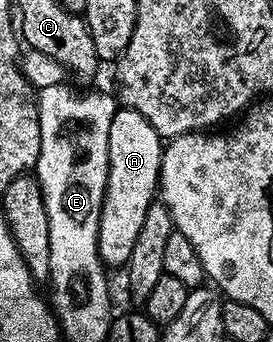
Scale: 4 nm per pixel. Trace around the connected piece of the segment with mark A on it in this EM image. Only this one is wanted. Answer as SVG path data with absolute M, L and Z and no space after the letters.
M119 108L109 126L109 178L106 182L106 196L103 199L102 214L99 219L98 252L106 267L124 267L137 242L138 231L145 222L146 211L153 203L158 191L163 140L148 124L148 120L131 109Z

